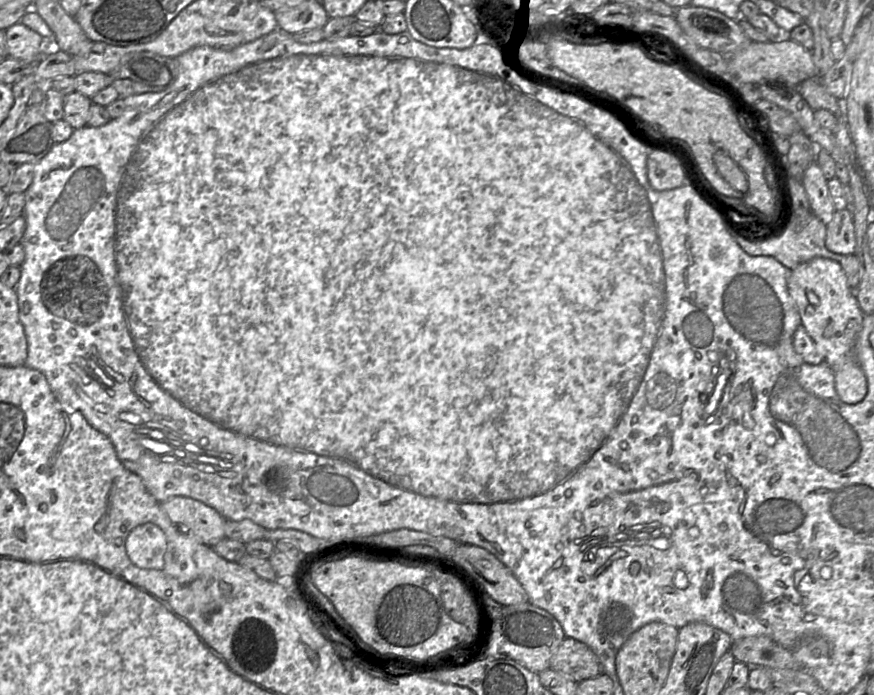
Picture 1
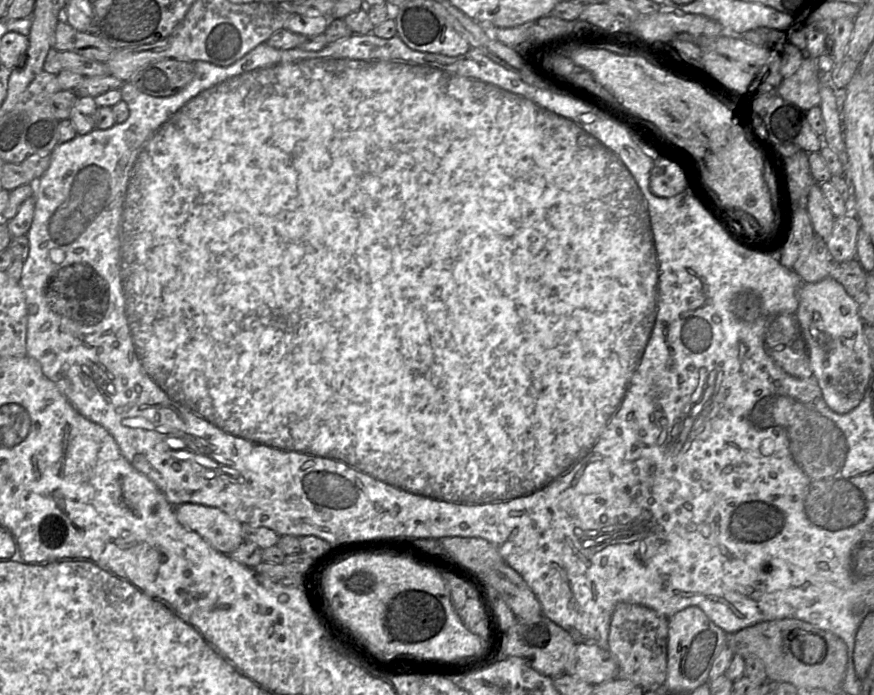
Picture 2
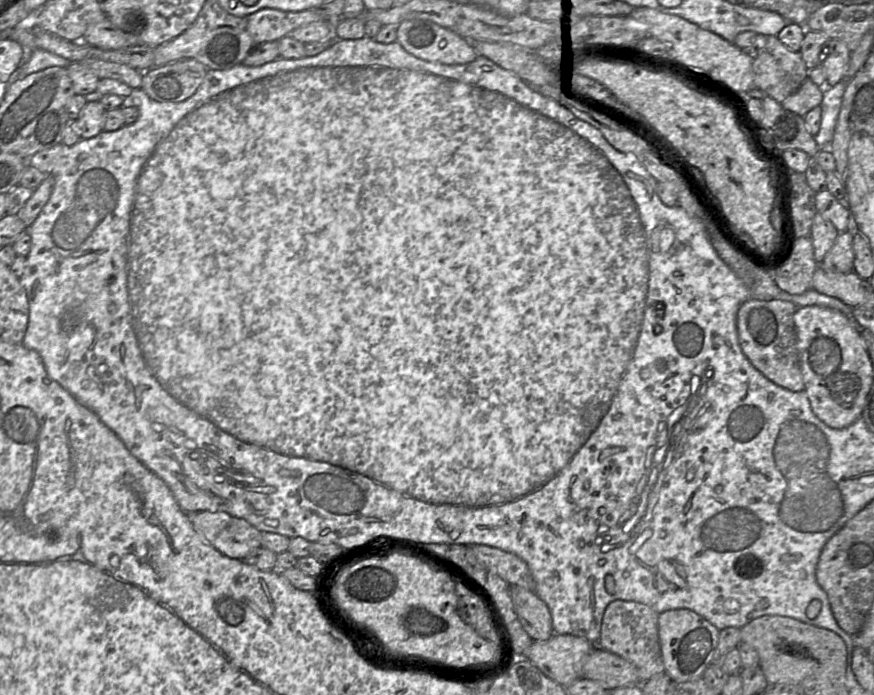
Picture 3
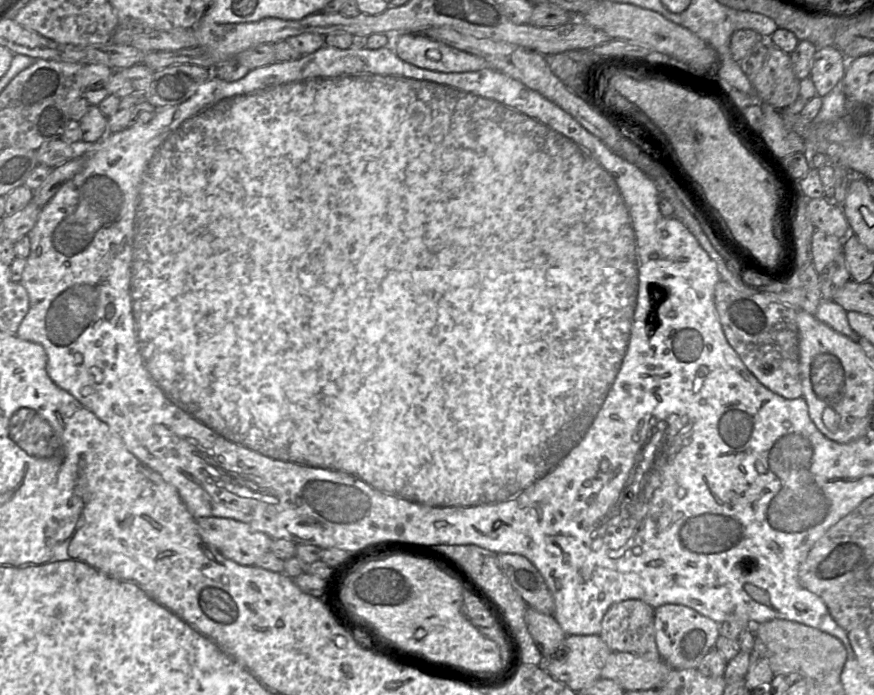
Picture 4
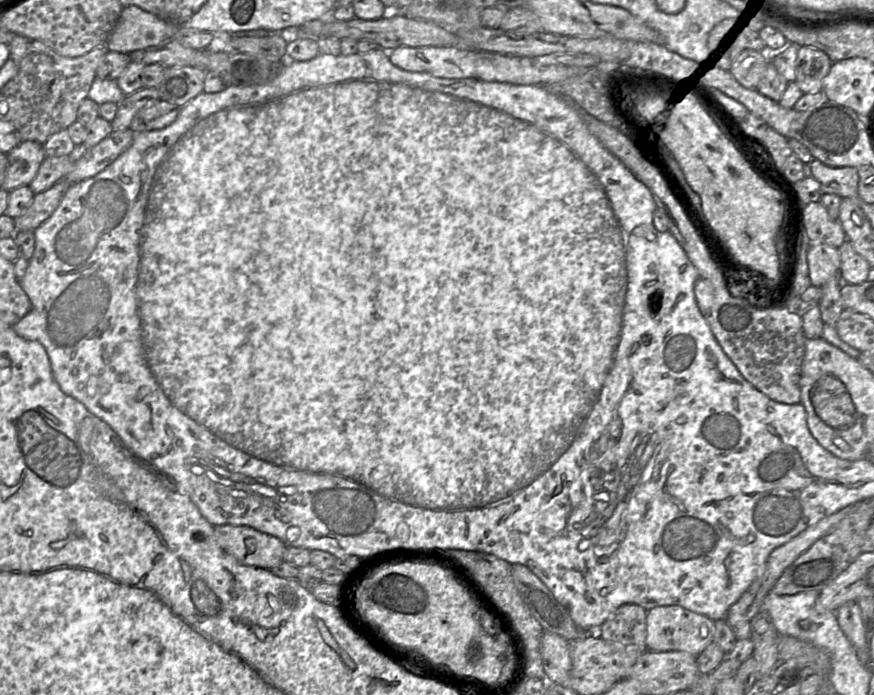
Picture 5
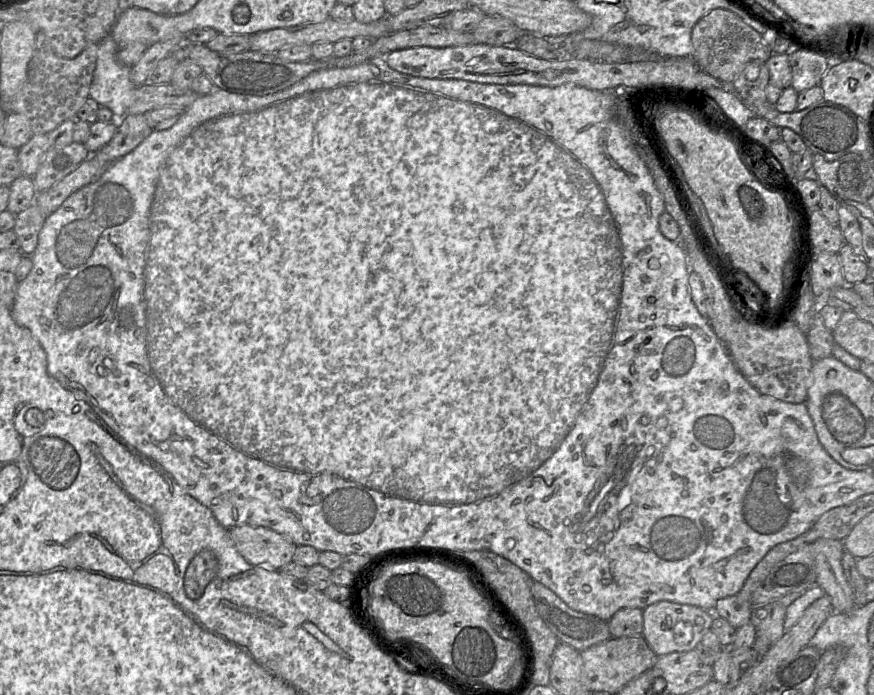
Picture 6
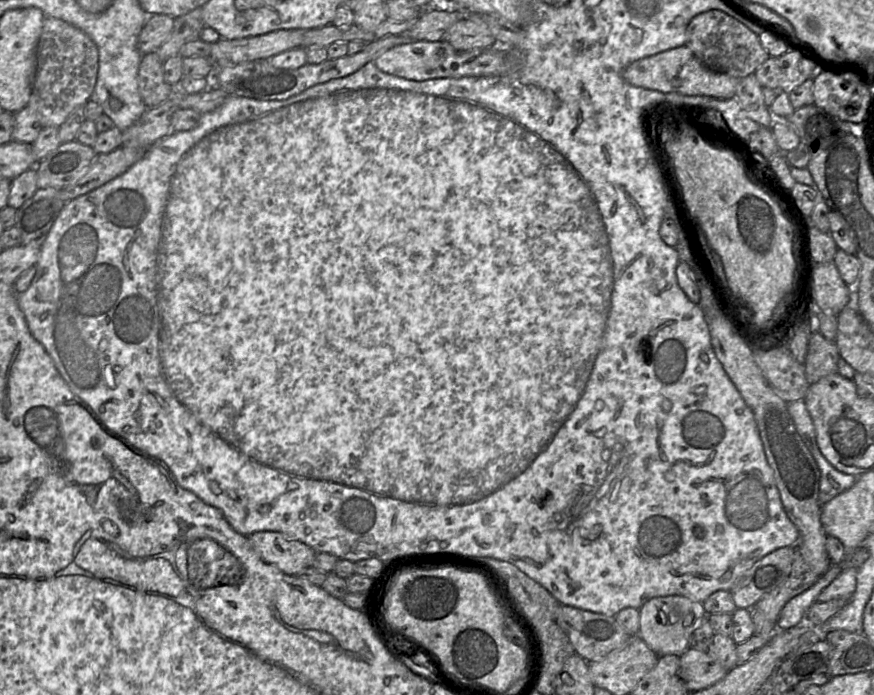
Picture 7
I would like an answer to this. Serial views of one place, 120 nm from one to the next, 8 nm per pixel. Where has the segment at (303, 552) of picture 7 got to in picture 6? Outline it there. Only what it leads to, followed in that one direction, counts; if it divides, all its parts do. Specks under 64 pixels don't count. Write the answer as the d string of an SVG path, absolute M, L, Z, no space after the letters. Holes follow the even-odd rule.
M259 526L229 527L238 552L251 564L281 569L293 561L298 545L277 532Z

